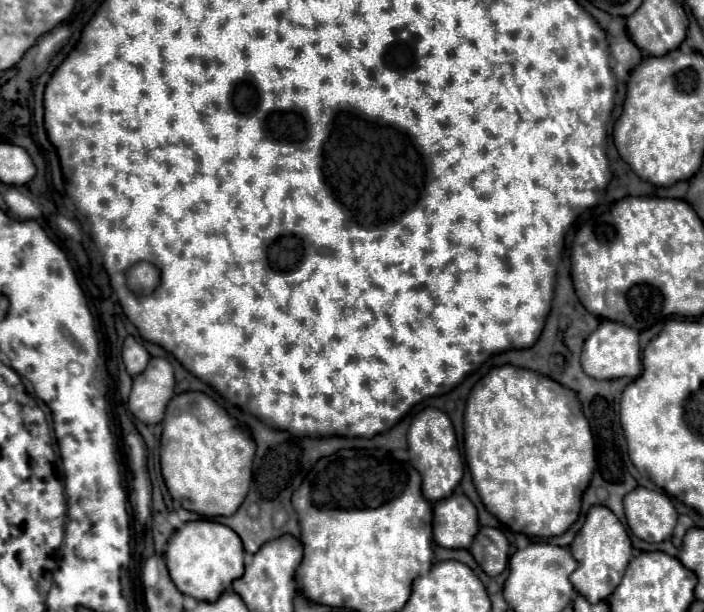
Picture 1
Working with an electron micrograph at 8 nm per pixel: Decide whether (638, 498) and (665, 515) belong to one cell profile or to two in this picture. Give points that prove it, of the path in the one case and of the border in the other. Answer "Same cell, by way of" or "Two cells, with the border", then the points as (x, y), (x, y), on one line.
Same cell, by way of (661, 501)

